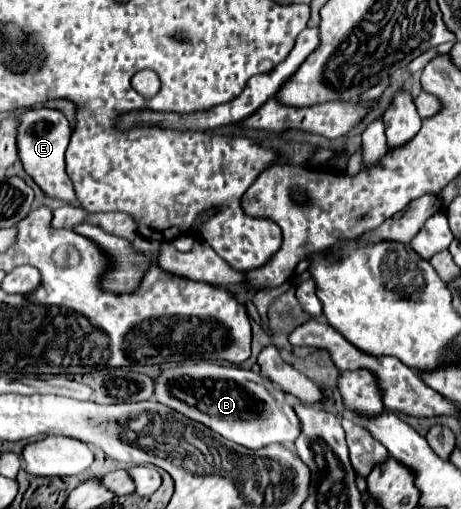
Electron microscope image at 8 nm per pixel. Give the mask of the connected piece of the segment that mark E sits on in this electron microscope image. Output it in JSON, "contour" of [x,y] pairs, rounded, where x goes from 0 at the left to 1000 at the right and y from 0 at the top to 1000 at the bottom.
{"contour":[[[74,210],[43,222],[39,308],[48,316],[52,336],[74,352],[74,360],[95,375],[100,387],[117,387],[143,395],[156,407],[174,407],[139,320],[139,297],[148,289],[148,277],[152,277],[152,242],[130,218],[104,210]]]}

